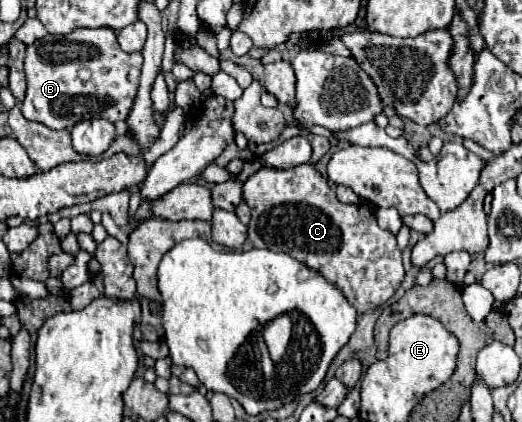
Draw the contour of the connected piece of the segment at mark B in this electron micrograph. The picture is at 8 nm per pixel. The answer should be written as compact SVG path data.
M81 28L67 36L47 34L27 46L27 94L21 112L27 120L41 122L55 130L67 130L81 120L93 118L123 122L137 96L141 64L143 56L139 52L123 52L115 32L109 28Z

